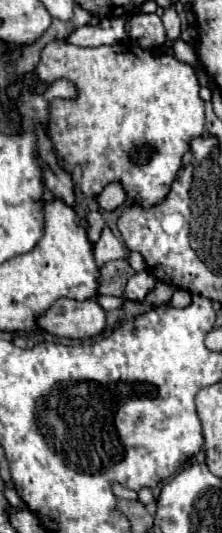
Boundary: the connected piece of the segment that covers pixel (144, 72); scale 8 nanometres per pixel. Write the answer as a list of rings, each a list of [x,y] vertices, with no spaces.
[[[52,41],[48,43],[44,49],[42,49],[42,55],[40,55],[40,63],[38,67],[34,69],[34,75],[36,75],[36,83],[34,83],[34,89],[36,91],[44,91],[44,83],[50,83],[54,79],[70,79],[76,83],[78,87],[78,97],[72,100],[55,99],[52,101],[52,107],[50,107],[50,125],[48,125],[48,137],[52,139],[54,143],[54,151],[58,155],[58,161],[62,165],[62,169],[66,173],[70,173],[70,177],[74,179],[74,183],[80,185],[82,193],[86,197],[94,197],[98,193],[102,193],[102,189],[110,183],[110,181],[122,181],[122,187],[126,191],[126,195],[130,195],[134,201],[138,201],[142,207],[152,207],[154,203],[162,201],[168,191],[170,191],[170,185],[172,181],[176,179],[176,173],[182,165],[182,155],[184,151],[188,149],[188,143],[190,143],[190,137],[194,135],[202,135],[204,133],[204,101],[200,99],[198,95],[198,79],[196,79],[196,73],[190,65],[174,59],[170,53],[162,53],[162,55],[154,55],[152,51],[144,51],[140,47],[122,47],[122,45],[102,45],[102,47],[76,47],[76,45],[68,45],[64,41]]]

